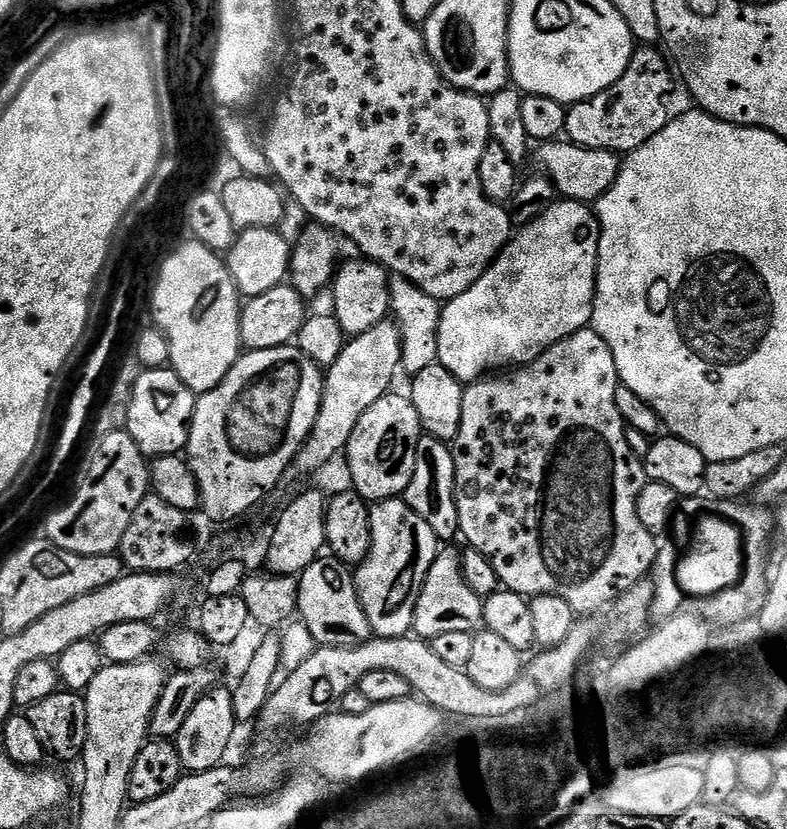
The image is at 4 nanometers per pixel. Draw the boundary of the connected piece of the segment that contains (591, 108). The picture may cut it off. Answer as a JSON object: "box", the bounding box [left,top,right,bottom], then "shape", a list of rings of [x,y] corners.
{"box":[566,46,674,154],"shape":[[[652,46],[637,47],[626,66],[626,74],[622,74],[614,86],[599,92],[593,100],[584,100],[567,109],[566,136],[571,143],[583,148],[627,154],[642,146],[642,142],[654,138],[654,134],[668,124],[668,95],[672,92],[674,72],[665,53],[656,51],[660,50]]]}

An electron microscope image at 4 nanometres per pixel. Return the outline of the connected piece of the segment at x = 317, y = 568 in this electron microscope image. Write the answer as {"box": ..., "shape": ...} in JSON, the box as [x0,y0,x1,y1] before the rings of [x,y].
{"box":[296,558,373,648],"shape":[[[335,558],[318,559],[300,573],[296,606],[298,618],[304,623],[306,630],[310,630],[319,647],[353,648],[373,639],[372,627],[366,622],[356,594],[353,573]]]}

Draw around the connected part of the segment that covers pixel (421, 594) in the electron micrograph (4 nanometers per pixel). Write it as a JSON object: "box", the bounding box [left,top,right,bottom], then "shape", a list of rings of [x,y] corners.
{"box":[412,551,484,638],"shape":[[[441,551],[434,558],[430,570],[424,576],[412,605],[412,632],[420,638],[431,638],[453,630],[472,632],[479,629],[484,616],[484,602],[481,597],[466,586],[460,573],[457,553]]]}

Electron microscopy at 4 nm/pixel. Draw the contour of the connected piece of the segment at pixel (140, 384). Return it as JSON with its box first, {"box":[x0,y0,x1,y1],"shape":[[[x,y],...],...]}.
{"box":[126,367,197,458],"shape":[[[171,367],[141,371],[138,382],[134,382],[126,430],[145,458],[174,456],[187,449],[188,428],[192,425],[197,399],[197,393],[192,392]]]}

